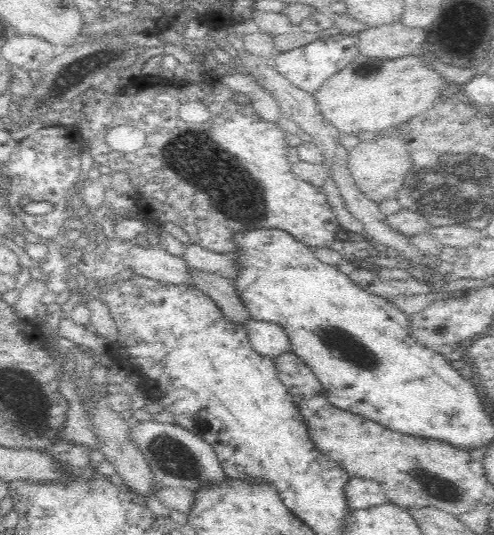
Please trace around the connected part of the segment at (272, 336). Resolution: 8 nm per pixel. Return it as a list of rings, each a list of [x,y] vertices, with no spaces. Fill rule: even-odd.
[[[251,319],[245,330],[251,348],[261,356],[276,358],[291,351],[290,340],[279,325]]]

